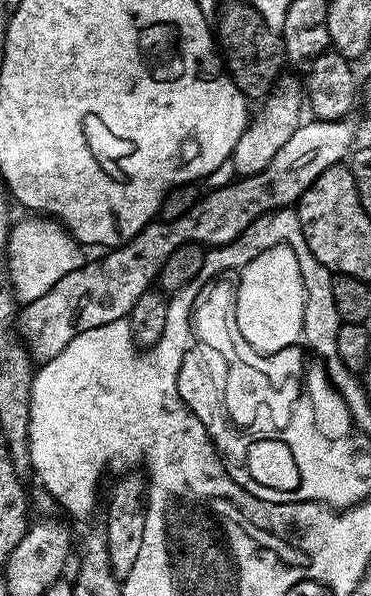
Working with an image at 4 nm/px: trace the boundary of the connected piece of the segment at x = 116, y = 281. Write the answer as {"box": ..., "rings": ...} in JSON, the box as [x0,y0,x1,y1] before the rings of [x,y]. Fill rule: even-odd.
{"box":[16,118,355,365],"rings":[[[311,118],[309,121],[303,122],[302,126],[296,129],[296,133],[292,133],[290,140],[276,152],[276,157],[272,157],[272,161],[268,161],[268,166],[260,169],[260,173],[243,175],[235,178],[233,180],[235,183],[226,183],[223,187],[208,192],[207,195],[205,192],[198,198],[196,205],[192,205],[192,209],[188,209],[188,213],[184,213],[184,217],[176,217],[176,221],[171,223],[165,221],[149,223],[143,231],[136,233],[136,237],[132,237],[132,241],[128,241],[123,247],[107,250],[103,254],[106,255],[103,259],[91,258],[80,269],[68,273],[68,277],[60,277],[60,281],[56,281],[56,285],[52,285],[52,289],[48,293],[44,293],[44,297],[36,297],[36,301],[25,304],[19,310],[16,330],[24,340],[31,359],[38,365],[52,361],[79,331],[96,329],[96,325],[108,325],[112,321],[126,319],[132,305],[136,305],[136,301],[140,301],[144,292],[155,286],[168,257],[175,253],[180,246],[198,243],[205,249],[223,247],[239,239],[244,233],[244,229],[248,229],[248,225],[252,225],[261,215],[293,208],[302,198],[302,194],[310,188],[312,181],[316,181],[316,177],[320,177],[320,173],[324,173],[324,169],[339,166],[351,154],[352,148],[355,146],[354,127],[346,122],[350,121],[345,118],[332,121]]]}

